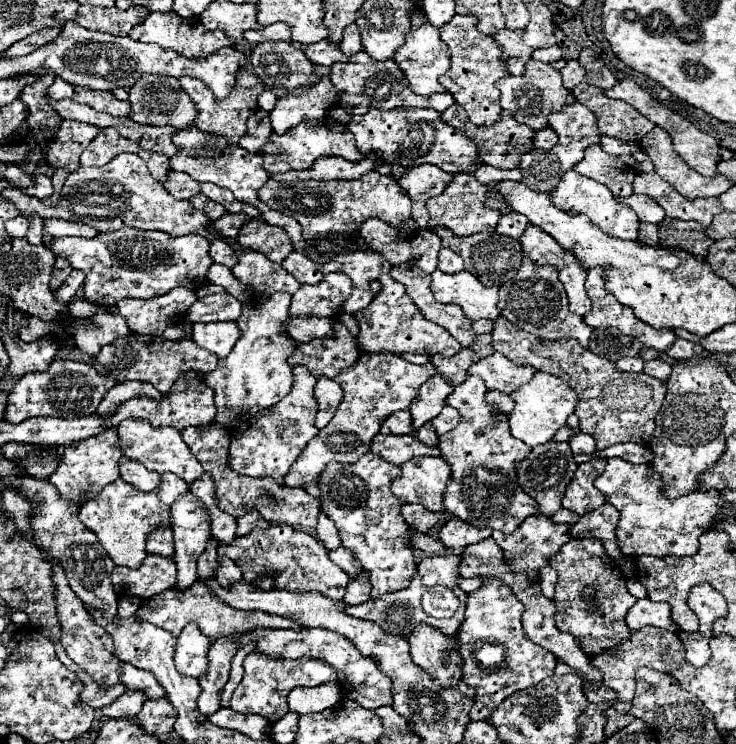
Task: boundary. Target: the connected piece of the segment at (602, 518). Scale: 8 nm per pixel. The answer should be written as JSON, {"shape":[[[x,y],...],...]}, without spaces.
{"shape":[[[605,503],[599,509],[583,515],[575,525],[571,525],[569,535],[573,539],[585,539],[585,537],[597,537],[605,543],[605,549],[609,557],[617,561],[625,561],[625,555],[617,547],[617,537],[615,537],[615,527],[619,521],[619,511],[611,505]]]}

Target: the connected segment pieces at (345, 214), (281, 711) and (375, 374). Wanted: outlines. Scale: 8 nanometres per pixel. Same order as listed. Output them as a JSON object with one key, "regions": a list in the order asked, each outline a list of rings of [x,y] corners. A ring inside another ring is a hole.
{"regions":[[[[377,171],[365,173],[353,181],[275,181],[269,177],[259,189],[259,201],[265,201],[267,207],[287,213],[303,227],[305,239],[317,239],[325,235],[341,233],[359,233],[359,227],[365,219],[381,219],[389,225],[399,225],[411,217],[411,199],[393,177],[379,175]]],[[[251,651],[243,661],[243,681],[233,691],[231,709],[239,713],[255,713],[267,717],[271,723],[279,721],[289,712],[287,696],[295,687],[317,687],[321,683],[338,682],[336,671],[327,663],[299,657],[299,659],[285,659],[285,657],[263,657],[263,653]]],[[[363,353],[357,365],[343,369],[335,377],[345,397],[329,425],[323,427],[307,443],[307,447],[299,455],[299,461],[295,461],[295,465],[291,467],[291,473],[287,475],[287,485],[303,489],[307,481],[319,479],[323,467],[329,461],[355,463],[371,449],[371,437],[379,433],[381,423],[395,411],[409,409],[409,405],[415,401],[415,395],[419,395],[419,387],[423,385],[423,381],[427,381],[435,373],[435,367],[429,363],[415,365],[393,353]]]]}

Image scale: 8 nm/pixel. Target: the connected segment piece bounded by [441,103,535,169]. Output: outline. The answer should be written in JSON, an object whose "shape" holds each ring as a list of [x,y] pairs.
{"shape":[[[453,103],[451,107],[447,107],[443,113],[441,113],[441,121],[445,121],[447,125],[459,129],[459,133],[467,135],[471,141],[475,141],[477,149],[479,149],[479,159],[481,163],[487,163],[487,165],[493,165],[493,167],[499,167],[499,169],[515,169],[519,167],[519,157],[529,153],[533,149],[533,137],[535,137],[535,131],[531,131],[527,125],[523,123],[517,123],[515,117],[511,117],[511,113],[503,113],[501,121],[497,121],[495,125],[489,125],[489,127],[483,127],[483,125],[475,125],[469,121],[467,113],[461,109],[461,105]]]}

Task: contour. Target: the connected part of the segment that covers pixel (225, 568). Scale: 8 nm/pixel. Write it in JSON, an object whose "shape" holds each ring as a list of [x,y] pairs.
{"shape":[[[219,557],[219,573],[217,573],[215,579],[219,581],[219,585],[229,587],[229,585],[241,581],[243,579],[243,573],[241,573],[241,569],[231,559]]]}

